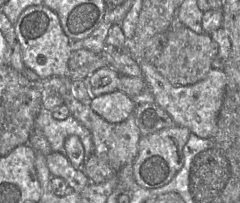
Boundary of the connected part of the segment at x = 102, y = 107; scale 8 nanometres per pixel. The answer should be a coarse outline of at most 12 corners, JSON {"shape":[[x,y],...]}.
{"shape":[[116,90],[92,98],[90,108],[110,123],[133,115],[131,97]]}

